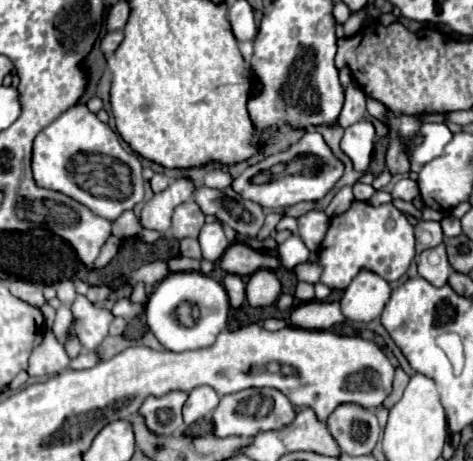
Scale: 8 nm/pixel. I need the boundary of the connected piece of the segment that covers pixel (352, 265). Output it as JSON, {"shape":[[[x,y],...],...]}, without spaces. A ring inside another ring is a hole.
{"shape":[[[352,202],[350,210],[330,220],[328,234],[320,246],[320,264],[324,266],[320,282],[328,288],[344,290],[360,268],[368,268],[392,282],[398,280],[410,266],[416,256],[416,238],[414,228],[408,222],[406,214],[400,212],[394,204],[372,206],[368,202]]]}

